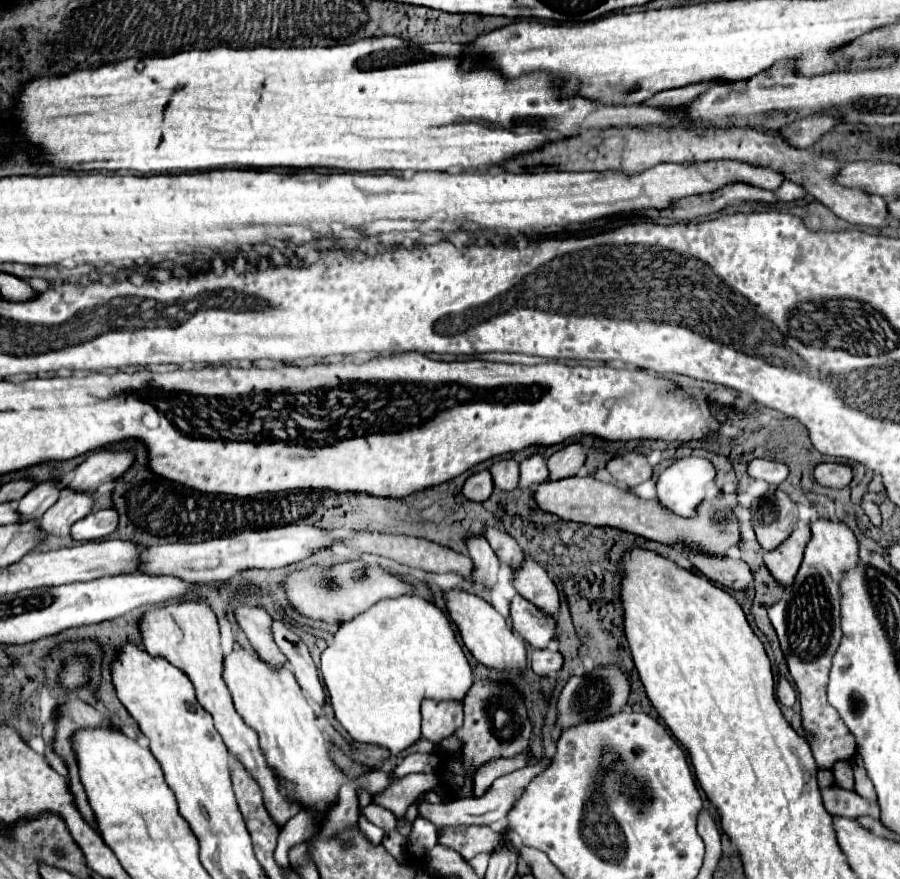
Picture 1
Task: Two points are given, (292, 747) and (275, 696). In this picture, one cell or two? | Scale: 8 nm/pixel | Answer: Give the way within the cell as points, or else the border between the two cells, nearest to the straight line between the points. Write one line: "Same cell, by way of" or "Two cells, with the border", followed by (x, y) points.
Same cell, by way of (289, 745)

